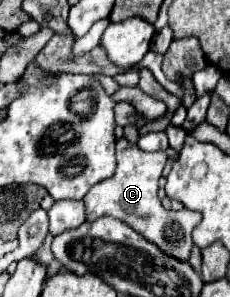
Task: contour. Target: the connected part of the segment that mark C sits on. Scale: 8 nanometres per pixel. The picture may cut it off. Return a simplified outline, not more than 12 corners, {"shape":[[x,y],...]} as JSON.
{"shape":[[116,142],[114,176],[90,188],[86,220],[118,218],[188,262],[202,216],[164,210],[166,152]]}

